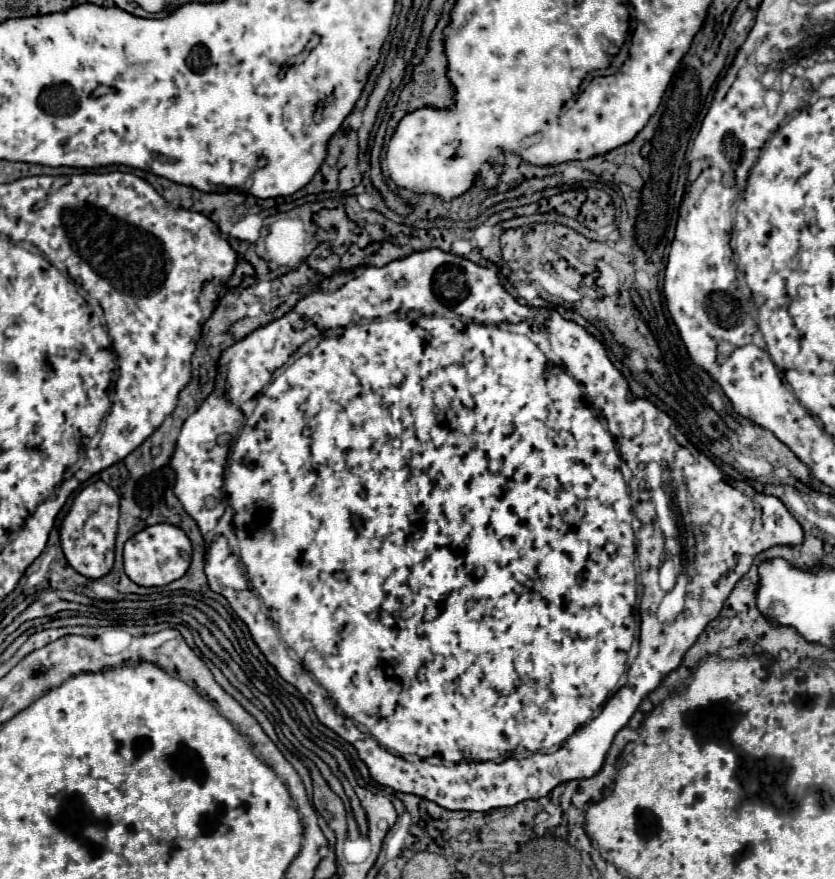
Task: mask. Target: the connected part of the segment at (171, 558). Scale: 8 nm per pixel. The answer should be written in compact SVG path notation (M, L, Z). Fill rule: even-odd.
M155 524L137 532L125 542L123 566L125 574L139 586L165 586L179 580L191 564L191 542L185 532L171 524Z

